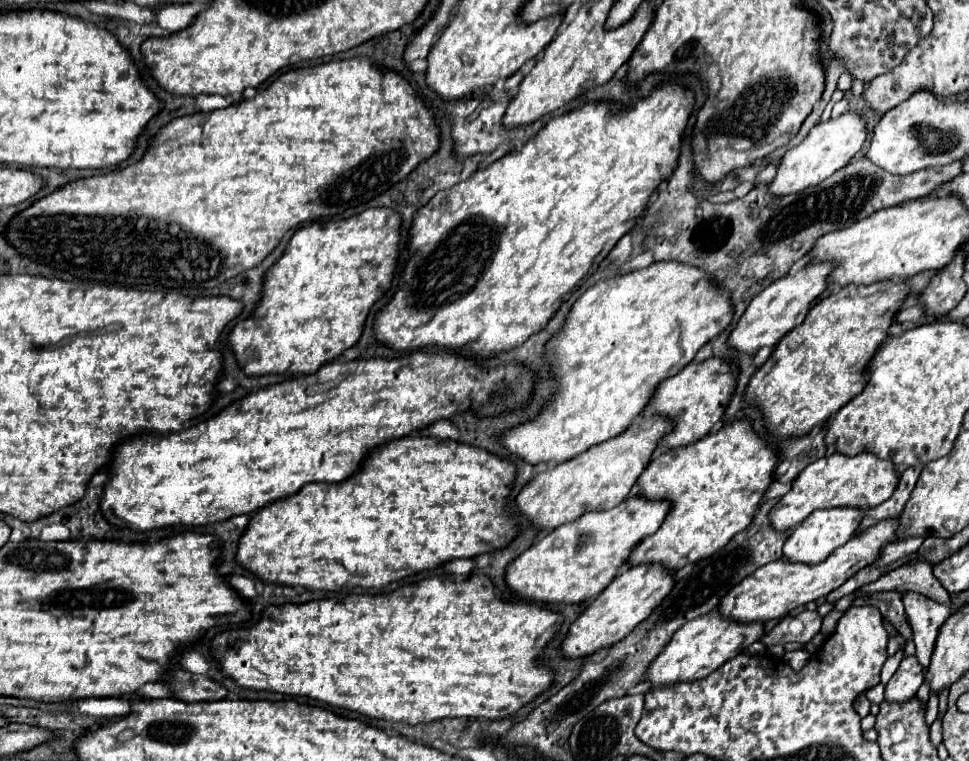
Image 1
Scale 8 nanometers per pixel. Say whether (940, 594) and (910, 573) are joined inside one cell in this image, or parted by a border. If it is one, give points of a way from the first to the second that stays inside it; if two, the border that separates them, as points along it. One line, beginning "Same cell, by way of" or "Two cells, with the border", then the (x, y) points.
Same cell, by way of (922, 585)

